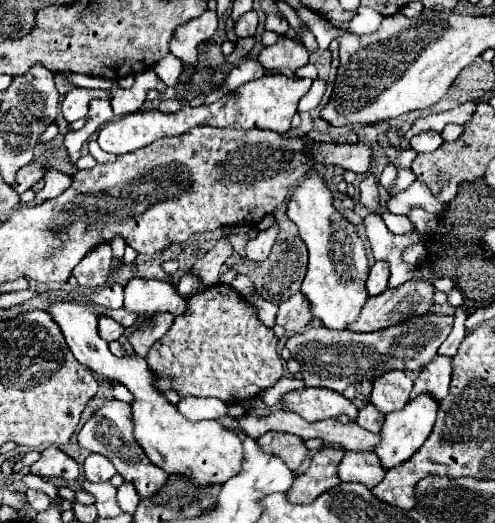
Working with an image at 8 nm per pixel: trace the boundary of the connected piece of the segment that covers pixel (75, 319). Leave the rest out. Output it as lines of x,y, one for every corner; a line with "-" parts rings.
73,299
55,301
49,307
49,313
53,321
61,327
65,341
71,349
71,353
91,371
117,381
125,385
133,395
133,433
137,437
137,443
143,447
149,461
157,467
161,467
167,475
181,473
187,475
195,485
211,485
211,483
225,483
233,475
239,473
241,461
243,461
243,445
241,437
225,429
219,421
207,419
207,421
189,421
185,415
179,413
177,405
173,405
161,391
153,387
155,373
149,369
147,361
133,353
125,357
115,357
109,351
109,343
101,339
97,331
97,311
89,307
87,303
79,303

